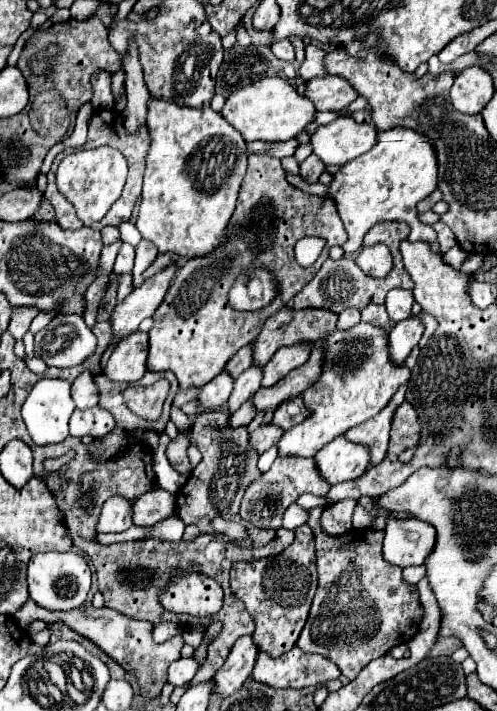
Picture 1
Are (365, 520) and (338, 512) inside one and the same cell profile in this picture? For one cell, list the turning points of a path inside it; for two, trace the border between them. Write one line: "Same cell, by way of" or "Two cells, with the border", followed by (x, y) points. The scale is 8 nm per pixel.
Two cells, with the border (354, 528), (352, 526), (352, 516), (355, 507), (358, 504)

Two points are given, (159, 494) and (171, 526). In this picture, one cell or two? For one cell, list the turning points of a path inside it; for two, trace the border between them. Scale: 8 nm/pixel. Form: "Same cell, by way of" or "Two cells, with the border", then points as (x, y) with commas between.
Two cells, with the border (134, 524), (141, 525), (141, 527), (150, 527), (176, 512)

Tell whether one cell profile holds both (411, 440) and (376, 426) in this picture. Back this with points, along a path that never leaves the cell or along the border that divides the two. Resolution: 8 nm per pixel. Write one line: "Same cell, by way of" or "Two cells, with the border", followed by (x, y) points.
Two cells, with the border (388, 453), (388, 444), (390, 441), (390, 432), (392, 429), (392, 420), (395, 411), (406, 400)

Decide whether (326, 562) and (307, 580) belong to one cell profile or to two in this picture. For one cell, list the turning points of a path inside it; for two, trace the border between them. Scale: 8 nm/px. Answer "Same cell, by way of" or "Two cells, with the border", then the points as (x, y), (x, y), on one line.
Two cells, with the border (296, 646), (299, 635), (307, 622), (313, 597), (318, 587), (315, 540), (312, 529), (306, 524)

